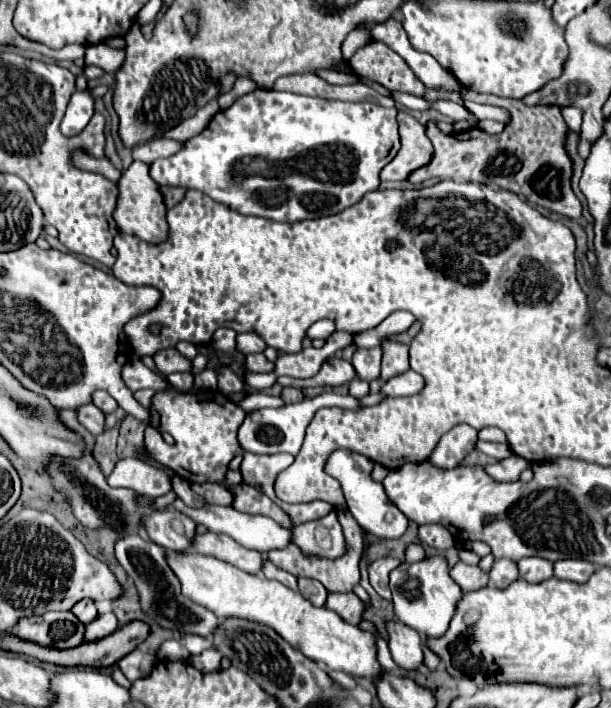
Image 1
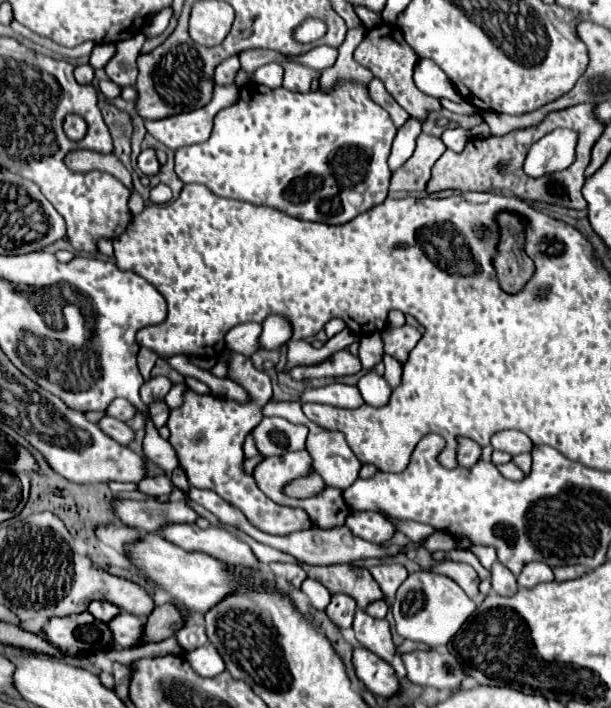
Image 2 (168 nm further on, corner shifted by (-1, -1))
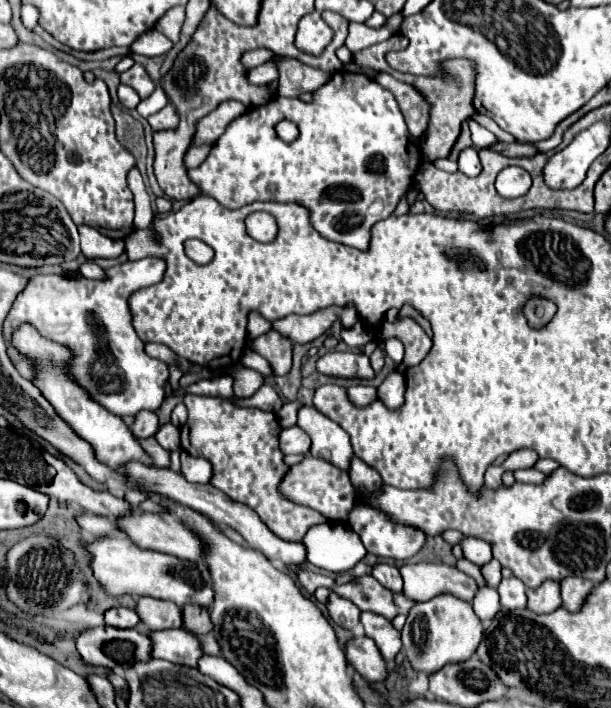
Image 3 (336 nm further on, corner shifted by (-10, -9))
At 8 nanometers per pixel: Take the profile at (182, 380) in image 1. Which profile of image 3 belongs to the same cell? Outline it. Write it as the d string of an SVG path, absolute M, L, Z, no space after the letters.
M264 384L254 396L250 398L236 398L232 396L232 402L236 406L254 406L254 408L262 408L262 410L272 410L272 412L278 412L282 402L276 394L276 390L270 386L270 384Z

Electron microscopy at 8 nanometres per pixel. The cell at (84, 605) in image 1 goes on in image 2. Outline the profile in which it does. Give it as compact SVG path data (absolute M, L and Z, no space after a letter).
M95 600L95 602L89 604L89 612L97 620L101 620L101 622L111 622L121 612L121 608L115 606L115 604L111 604L111 602L99 602L99 600Z

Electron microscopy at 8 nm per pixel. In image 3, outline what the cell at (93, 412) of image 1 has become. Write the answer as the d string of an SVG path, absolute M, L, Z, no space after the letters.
M136 438L138 440L138 444L144 448L144 452L152 458L152 462L156 464L156 466L162 466L162 468L168 468L170 466L170 452L166 452L158 442L156 442L156 438Z

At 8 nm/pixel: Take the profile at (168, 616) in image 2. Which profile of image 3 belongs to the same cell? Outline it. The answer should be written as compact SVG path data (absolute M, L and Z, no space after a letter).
M188 604L182 608L182 626L188 632L194 632L196 636L208 634L212 630L212 622L210 622L210 614L204 608L196 608L194 604Z

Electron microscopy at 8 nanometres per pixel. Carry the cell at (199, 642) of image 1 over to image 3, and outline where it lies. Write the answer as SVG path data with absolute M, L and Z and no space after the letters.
M206 634L200 638L200 648L204 650L204 654L212 654L212 656L220 654L220 646L212 634Z

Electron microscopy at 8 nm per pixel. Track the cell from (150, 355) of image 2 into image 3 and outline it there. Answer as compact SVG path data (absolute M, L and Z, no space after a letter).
M140 410L136 416L134 416L134 424L130 426L132 434L138 436L138 438L148 438L148 436L154 436L156 430L158 430L158 416L150 410Z

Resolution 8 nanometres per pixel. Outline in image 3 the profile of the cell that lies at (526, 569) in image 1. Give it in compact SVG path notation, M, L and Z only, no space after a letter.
M544 580L536 590L528 590L526 594L528 594L528 608L532 608L532 612L548 614L562 604L560 582L556 580Z

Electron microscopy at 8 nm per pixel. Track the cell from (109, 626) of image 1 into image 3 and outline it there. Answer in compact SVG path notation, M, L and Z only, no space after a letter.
M184 628L178 630L144 630L152 642L152 658L170 660L174 664L196 666L200 652L198 636L190 634Z

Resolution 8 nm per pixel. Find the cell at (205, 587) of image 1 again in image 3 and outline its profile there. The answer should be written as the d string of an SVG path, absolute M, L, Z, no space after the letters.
M128 536L100 538L96 542L90 542L86 548L92 554L94 576L112 596L120 596L120 594L130 594L132 598L152 596L160 600L170 600L180 608L186 604L210 608L214 602L212 576L204 562L180 560L170 554L138 548Z

